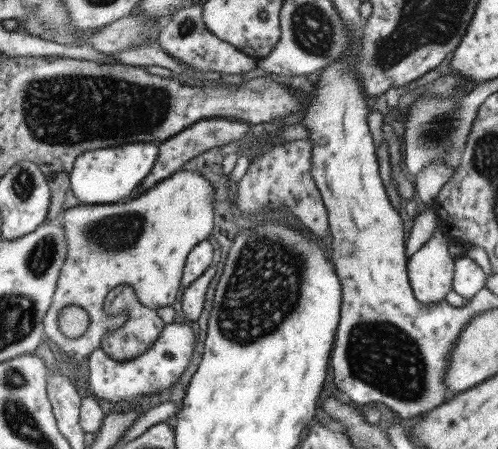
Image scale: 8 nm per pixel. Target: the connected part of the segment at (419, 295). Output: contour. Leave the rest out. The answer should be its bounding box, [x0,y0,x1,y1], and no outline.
[406,228,454,303]

